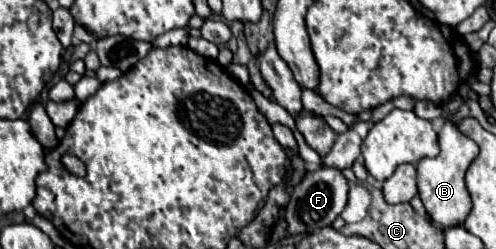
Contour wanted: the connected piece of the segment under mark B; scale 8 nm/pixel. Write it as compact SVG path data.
M445 120L441 132L439 132L439 146L441 152L435 158L423 158L417 164L417 188L419 188L419 196L425 204L425 210L431 218L433 224L441 226L441 228L449 228L455 224L461 224L469 210L471 210L471 198L469 192L465 188L465 172L471 166L473 158L479 154L479 146L465 136L457 122L453 120Z

